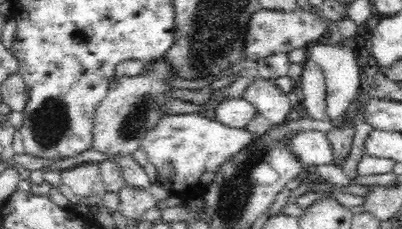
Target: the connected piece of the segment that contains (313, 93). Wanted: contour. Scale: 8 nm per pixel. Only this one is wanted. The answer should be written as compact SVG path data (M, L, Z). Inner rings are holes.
M307 57L303 62L303 70L298 80L297 107L304 111L309 117L327 121L325 115L326 103L326 82L323 71L318 64Z

